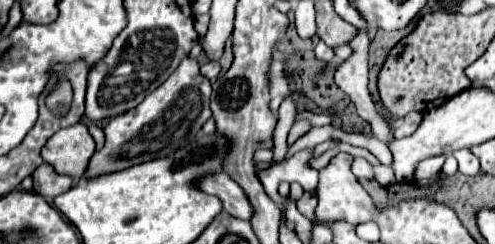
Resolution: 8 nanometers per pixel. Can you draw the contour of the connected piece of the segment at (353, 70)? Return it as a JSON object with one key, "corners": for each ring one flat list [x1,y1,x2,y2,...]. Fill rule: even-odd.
{"corners":[[359,30,359,34,355,36,355,40,351,42,351,48,355,50,355,54,337,68,335,82,351,98,351,102,357,108,357,114,371,126,371,134,377,140,381,140,383,144,389,144,389,140,393,140,391,124,389,124,387,118,383,118,377,112,375,102,371,100,371,94,367,90,367,48,369,48,369,38,363,30]]}

